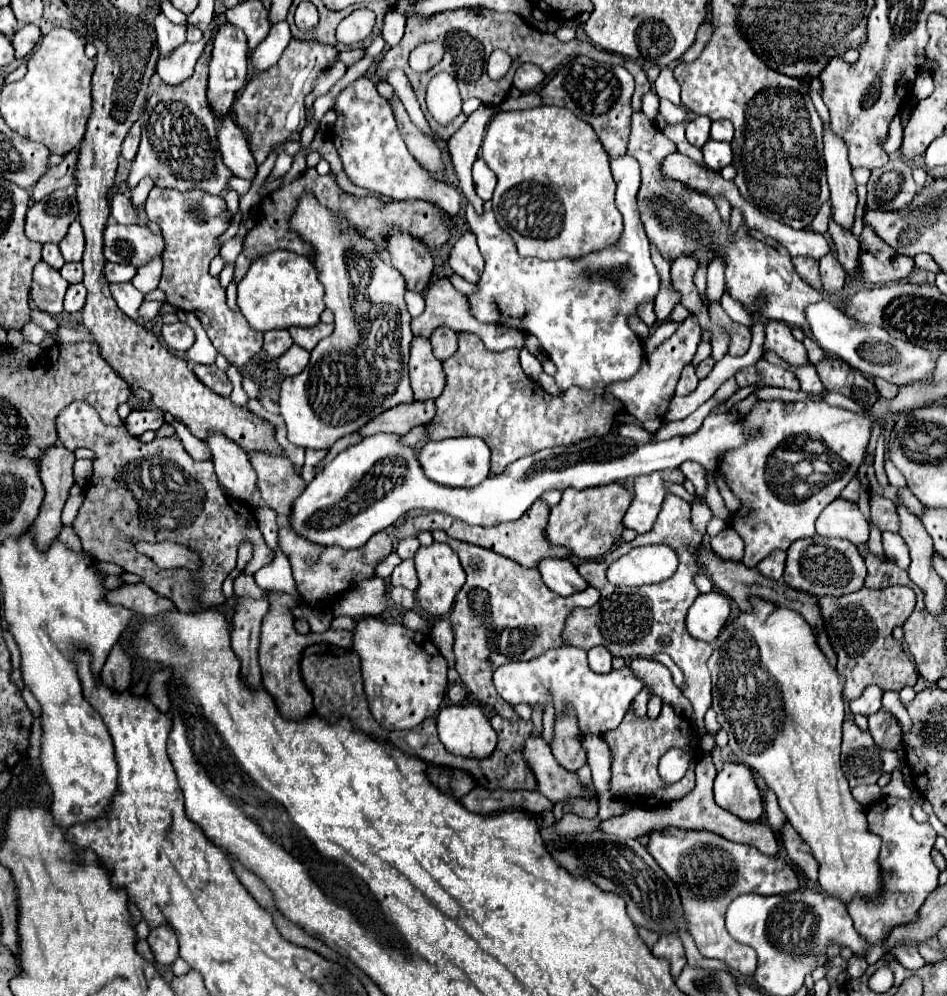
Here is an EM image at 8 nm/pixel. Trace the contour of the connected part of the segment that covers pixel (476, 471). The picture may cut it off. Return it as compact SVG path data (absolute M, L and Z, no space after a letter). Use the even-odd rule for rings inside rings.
M480 437L426 441L418 453L418 461L428 479L446 487L476 487L490 473L490 449Z

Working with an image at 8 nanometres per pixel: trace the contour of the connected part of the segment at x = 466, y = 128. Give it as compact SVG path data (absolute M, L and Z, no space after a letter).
M481 104L468 117L468 121L448 139L450 157L452 157L454 169L458 173L458 179L460 179L460 191L464 193L466 199L470 199L476 213L482 213L484 201L480 201L480 197L474 193L470 169L472 169L476 157L478 157L478 149L480 149L486 127L498 110L498 106Z

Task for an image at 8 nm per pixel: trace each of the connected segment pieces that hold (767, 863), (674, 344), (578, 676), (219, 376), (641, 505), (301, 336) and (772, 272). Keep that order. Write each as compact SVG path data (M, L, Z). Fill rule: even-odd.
M664 829L650 833L648 851L656 863L666 871L666 875L676 883L686 919L690 923L690 933L704 957L722 959L734 971L750 977L756 969L756 951L742 945L730 937L724 927L724 913L730 901L742 893L776 895L798 889L796 871L778 855L768 857L752 845L728 841L710 831L680 831Z
M692 313L684 323L680 323L676 333L668 341L664 341L652 355L644 357L644 365L640 367L636 377L632 377L630 381L618 381L608 387L608 393L620 399L628 409L628 413L634 415L650 433L656 433L656 429L660 429L662 425L660 417L664 417L668 409L668 403L674 395L674 387L678 383L682 369L692 363L692 357L700 343L700 335L702 335L702 329L698 325L698 317L696 313Z
M578 647L550 649L544 655L534 657L532 661L510 661L506 665L500 665L494 671L492 679L498 695L510 705L526 703L530 707L540 705L544 709L548 699L552 699L556 717L562 717L564 711L572 707L582 735L604 735L616 729L622 723L624 713L630 707L630 701L644 687L644 681L638 679L634 671L628 667L620 671L612 669L606 675L594 673L588 667L586 651Z
M194 365L194 373L196 377L214 393L218 393L220 397L228 397L232 391L232 383L226 377L224 371L220 371L216 365Z
M674 469L674 471L660 471L634 479L634 501L624 515L622 521L624 527L634 529L638 535L648 533L652 529L654 519L660 513L660 505L666 497L666 489L662 481L682 483L684 475L680 469Z
M318 323L314 327L290 327L288 331L290 331L296 345L300 345L306 351L312 351L320 339L324 339L332 333L332 329L334 329L334 325Z
M636 111L632 115L628 155L632 155L642 167L642 185L640 185L640 191L638 191L638 211L640 211L640 219L642 219L642 225L646 229L646 235L654 243L658 253L668 263L674 263L682 255L696 257L698 265L708 265L716 257L724 257L726 293L732 295L736 301L740 301L748 309L750 315L758 315L758 319L762 319L762 321L784 321L788 325L806 329L808 325L806 325L806 319L804 319L804 307L810 305L810 303L822 301L822 299L830 301L830 295L818 293L808 283L804 283L790 263L790 253L780 243L772 241L770 237L764 237L762 233L748 229L748 227L740 227L736 233L732 233L732 237L728 237L730 221L724 221L720 217L718 207L714 205L714 201L708 195L702 195L694 189L688 189L682 181L672 181L670 177L664 177L664 173L660 173L660 161L664 161L664 157L672 155L674 151L676 151L676 145L670 139L666 139L664 133L642 111ZM760 297L764 297L764 305L758 305Z

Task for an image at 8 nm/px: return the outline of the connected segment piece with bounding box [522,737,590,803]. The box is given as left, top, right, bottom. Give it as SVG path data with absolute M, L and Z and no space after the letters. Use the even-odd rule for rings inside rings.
M530 737L524 745L522 755L536 777L538 791L552 803L590 795L588 789L578 781L576 773L570 773L558 765L554 755L550 753L548 743L542 737Z

